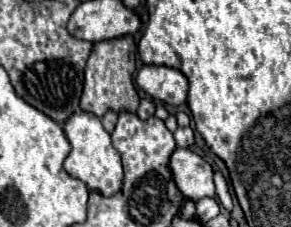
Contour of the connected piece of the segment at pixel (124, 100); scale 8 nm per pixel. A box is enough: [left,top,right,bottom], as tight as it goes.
[80,35,140,117]

